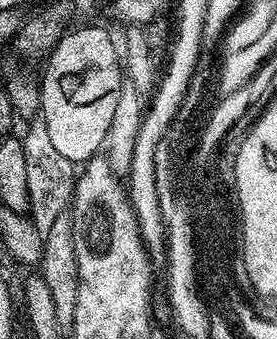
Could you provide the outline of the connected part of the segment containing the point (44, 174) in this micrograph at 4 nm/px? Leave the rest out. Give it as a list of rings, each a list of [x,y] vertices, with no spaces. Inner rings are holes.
[[[41,118],[30,121],[26,134],[22,135],[25,150],[26,188],[30,198],[29,217],[34,222],[37,232],[46,237],[54,222],[64,215],[74,196],[77,168],[74,161],[62,157],[53,147],[49,132]]]

